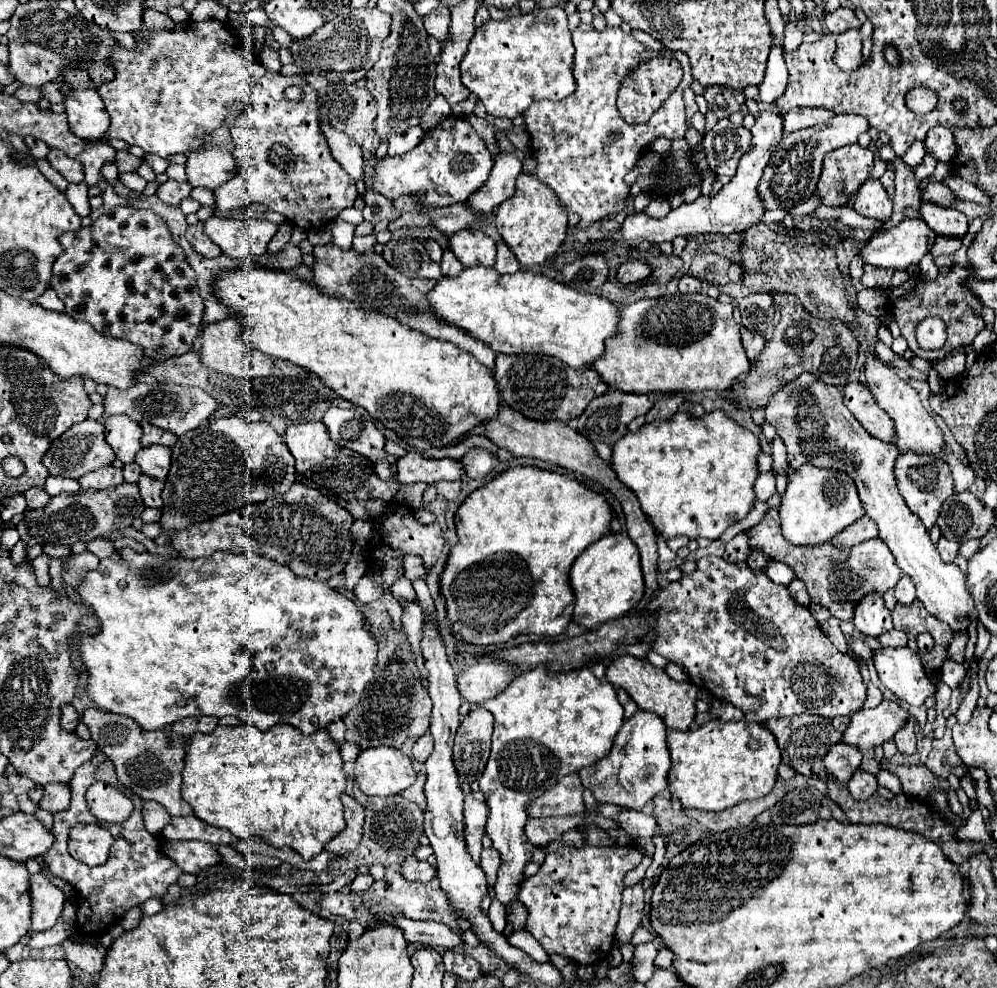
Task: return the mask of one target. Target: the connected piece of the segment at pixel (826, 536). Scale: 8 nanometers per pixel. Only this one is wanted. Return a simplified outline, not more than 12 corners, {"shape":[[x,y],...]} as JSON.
{"shape":[[802,465],[782,495],[782,535],[814,547],[864,515],[854,481]]}

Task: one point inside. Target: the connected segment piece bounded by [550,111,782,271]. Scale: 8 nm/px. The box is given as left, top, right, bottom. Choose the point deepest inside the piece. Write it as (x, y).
(736, 207)

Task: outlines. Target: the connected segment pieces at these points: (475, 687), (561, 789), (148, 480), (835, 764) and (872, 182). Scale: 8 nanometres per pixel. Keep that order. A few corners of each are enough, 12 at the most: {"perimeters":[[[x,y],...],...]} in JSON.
{"perimeters":[[[482,659],[458,673],[458,689],[470,703],[506,691],[516,667]],[[566,775],[528,805],[530,817],[582,813],[580,777]],[[140,475],[138,489],[146,507],[162,507],[164,481]],[[838,743],[824,757],[826,773],[848,783],[862,751]],[[866,179],[854,209],[888,221],[892,201],[878,179]]]}

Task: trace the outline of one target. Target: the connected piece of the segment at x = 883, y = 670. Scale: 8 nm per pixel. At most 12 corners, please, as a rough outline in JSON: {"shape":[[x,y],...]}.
{"shape":[[908,647],[872,653],[880,681],[904,703],[936,693]]}

